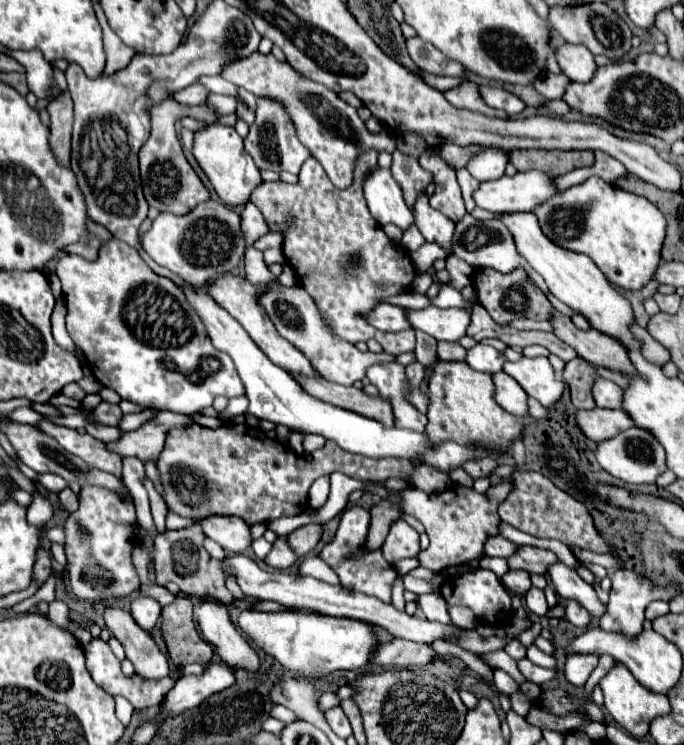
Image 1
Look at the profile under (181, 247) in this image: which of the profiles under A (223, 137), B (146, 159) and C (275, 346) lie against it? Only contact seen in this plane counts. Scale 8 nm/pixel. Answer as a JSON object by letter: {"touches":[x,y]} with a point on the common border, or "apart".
{"A":{"touches":[226,203]},"B":{"touches":[184,213]},"C":{"touches":[219,276]}}

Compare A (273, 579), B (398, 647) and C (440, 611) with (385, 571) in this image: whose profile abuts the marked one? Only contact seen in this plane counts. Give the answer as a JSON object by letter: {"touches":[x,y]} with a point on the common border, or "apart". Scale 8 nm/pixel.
{"A":{"touches":[365,593]},"B":"apart","C":"apart"}

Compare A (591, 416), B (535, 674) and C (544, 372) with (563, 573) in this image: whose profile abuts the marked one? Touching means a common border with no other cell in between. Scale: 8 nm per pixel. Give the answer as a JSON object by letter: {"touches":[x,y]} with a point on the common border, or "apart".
{"A":"apart","B":"apart","C":"apart"}

